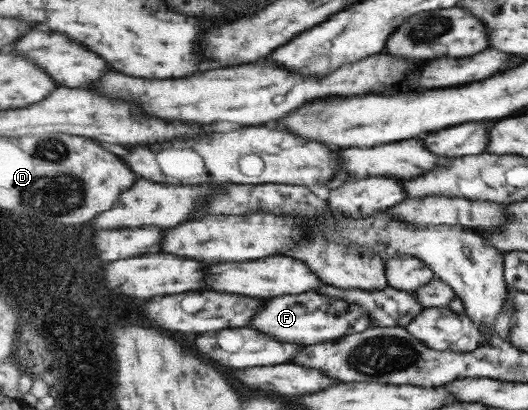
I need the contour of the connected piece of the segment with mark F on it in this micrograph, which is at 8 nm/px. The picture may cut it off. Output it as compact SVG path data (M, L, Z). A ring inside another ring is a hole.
M317 292L265 300L261 312L249 322L249 328L257 328L265 334L271 334L275 340L293 342L293 344L321 344L321 340L328 343L355 333L365 332L369 327L373 326L366 308L346 300L325 298L324 294L321 296L321 293L317 294Z

